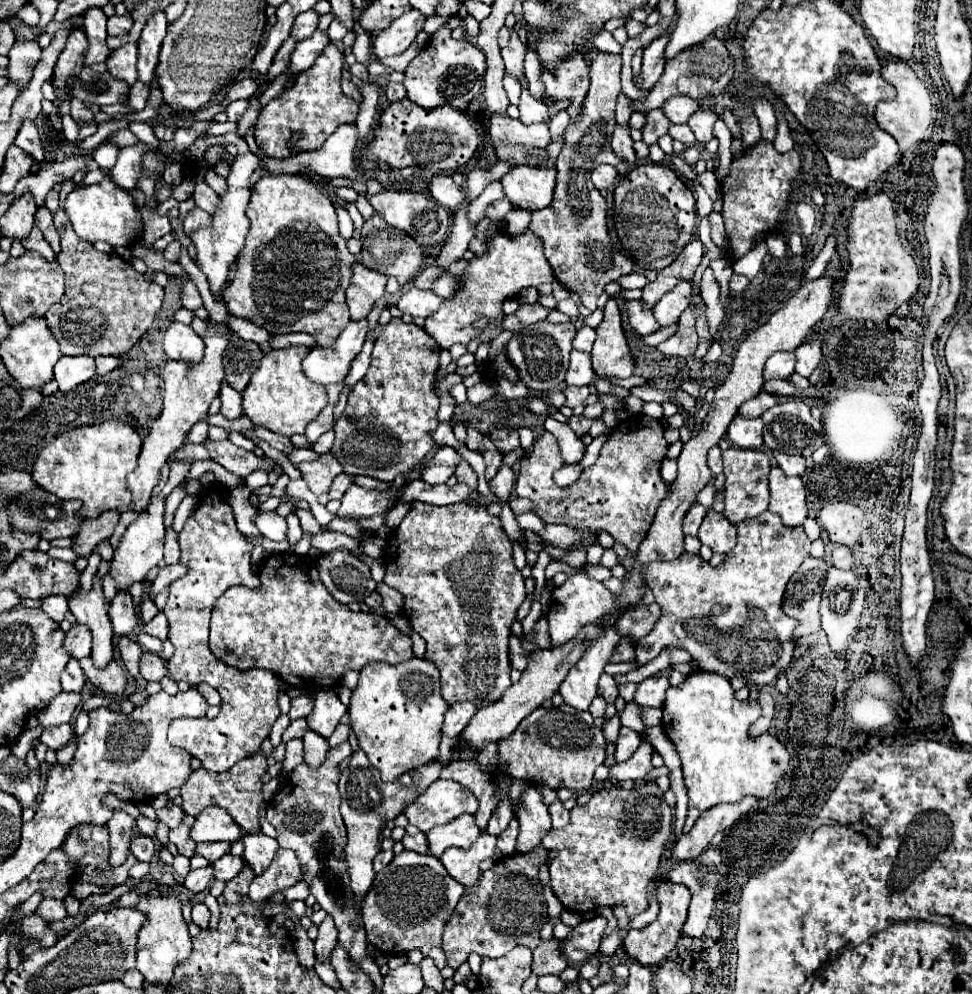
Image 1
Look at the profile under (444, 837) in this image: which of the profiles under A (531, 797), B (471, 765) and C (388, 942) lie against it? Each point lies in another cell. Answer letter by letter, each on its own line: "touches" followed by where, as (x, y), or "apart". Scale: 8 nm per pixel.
A: apart
B: touches (475, 822)
C: touches (432, 855)

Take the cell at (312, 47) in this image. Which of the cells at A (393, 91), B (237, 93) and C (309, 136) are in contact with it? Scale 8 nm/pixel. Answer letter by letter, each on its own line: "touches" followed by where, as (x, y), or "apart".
A: apart
B: apart
C: touches (315, 59)

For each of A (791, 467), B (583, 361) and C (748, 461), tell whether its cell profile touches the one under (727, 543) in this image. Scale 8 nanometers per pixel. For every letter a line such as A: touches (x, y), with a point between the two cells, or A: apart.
A: apart
B: apart
C: touches (728, 520)

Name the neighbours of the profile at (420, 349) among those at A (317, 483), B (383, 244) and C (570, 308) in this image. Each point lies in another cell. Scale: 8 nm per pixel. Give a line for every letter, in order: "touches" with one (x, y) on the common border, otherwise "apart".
A: touches (337, 460)
B: apart
C: apart

